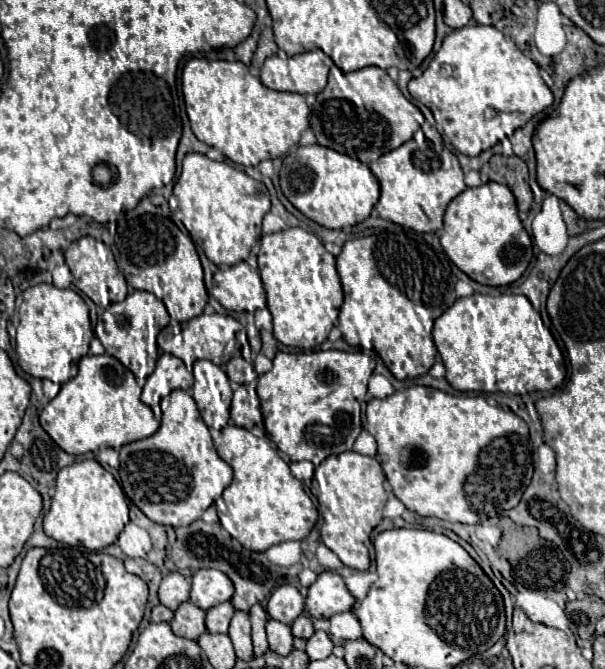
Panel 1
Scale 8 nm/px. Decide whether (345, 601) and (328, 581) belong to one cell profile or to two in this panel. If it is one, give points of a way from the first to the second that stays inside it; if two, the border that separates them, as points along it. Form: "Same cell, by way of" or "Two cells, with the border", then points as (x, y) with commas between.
Same cell, by way of (334, 591)

